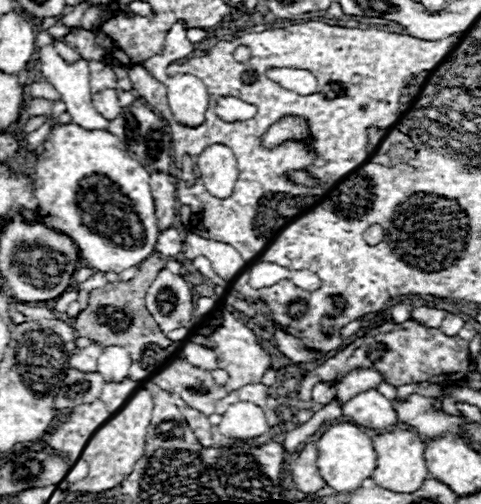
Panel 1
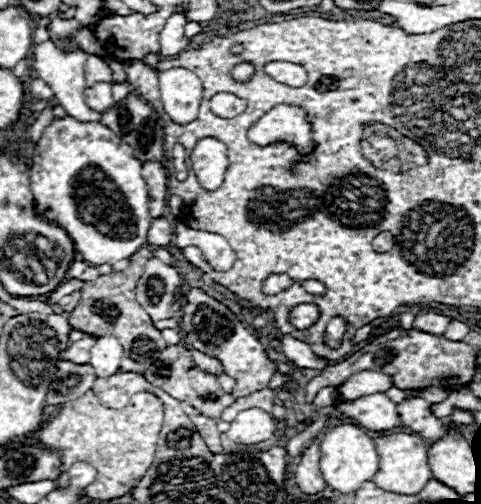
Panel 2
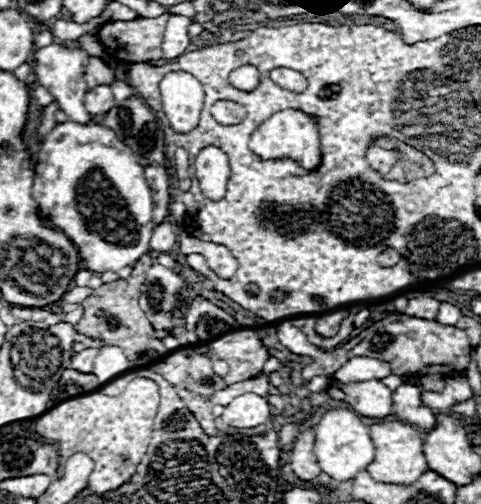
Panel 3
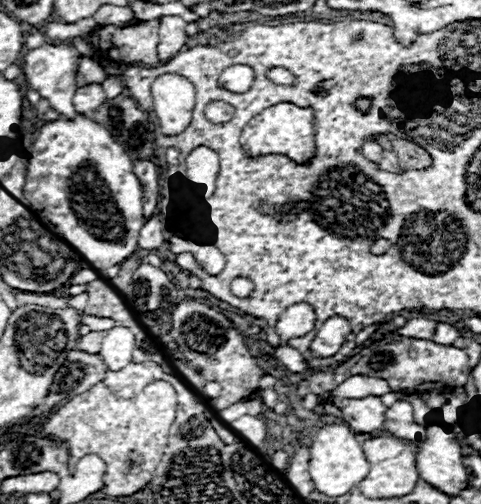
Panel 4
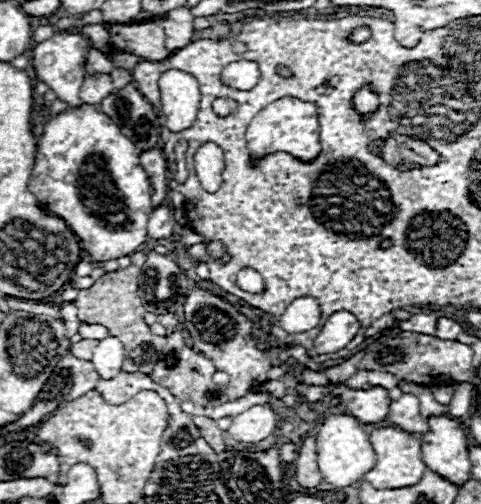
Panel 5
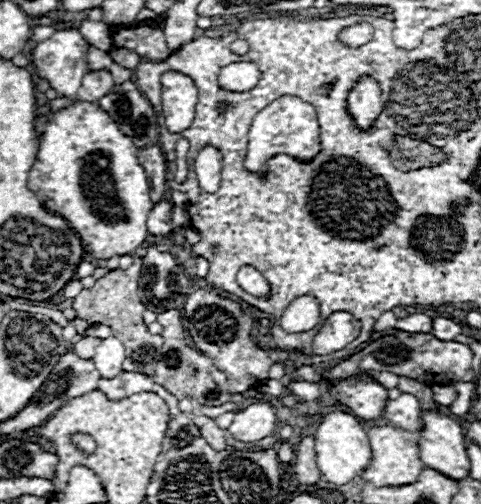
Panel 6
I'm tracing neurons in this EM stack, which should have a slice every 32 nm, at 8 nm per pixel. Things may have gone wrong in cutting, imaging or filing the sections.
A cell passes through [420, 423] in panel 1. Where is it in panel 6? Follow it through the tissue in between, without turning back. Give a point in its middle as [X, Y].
[404, 412]

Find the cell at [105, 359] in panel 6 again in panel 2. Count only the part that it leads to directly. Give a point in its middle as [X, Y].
[106, 357]

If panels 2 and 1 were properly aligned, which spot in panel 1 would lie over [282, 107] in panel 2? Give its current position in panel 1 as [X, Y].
[289, 114]

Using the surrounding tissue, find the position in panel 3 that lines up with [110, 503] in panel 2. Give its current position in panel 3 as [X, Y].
[107, 493]

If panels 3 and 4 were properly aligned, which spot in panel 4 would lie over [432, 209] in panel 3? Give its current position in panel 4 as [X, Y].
[424, 200]

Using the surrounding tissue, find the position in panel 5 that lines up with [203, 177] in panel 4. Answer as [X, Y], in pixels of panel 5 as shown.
[210, 171]

